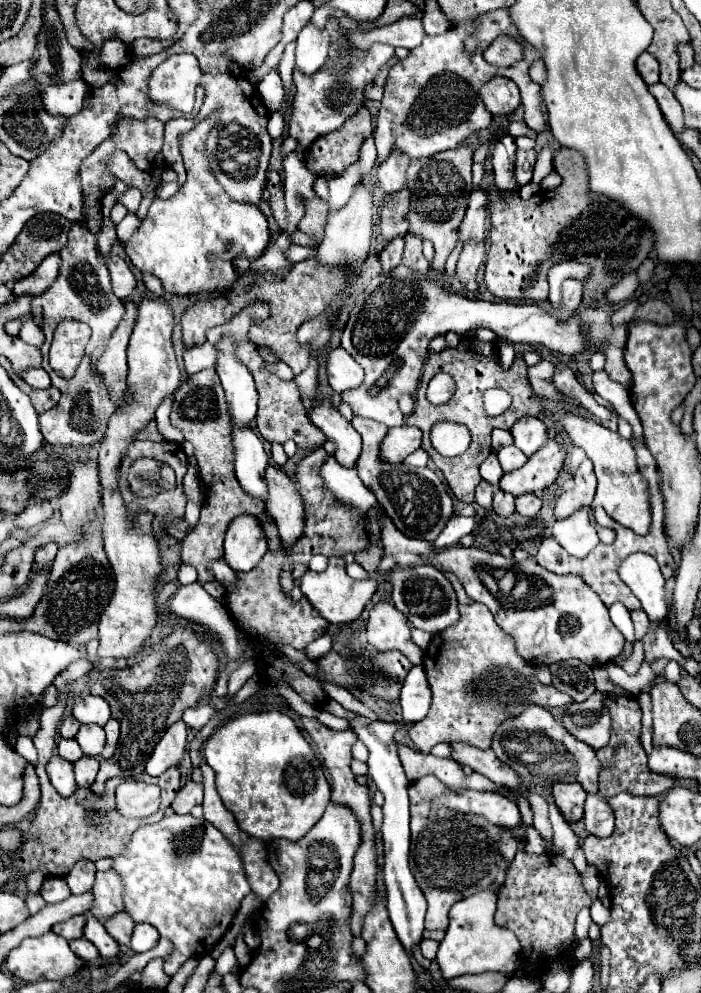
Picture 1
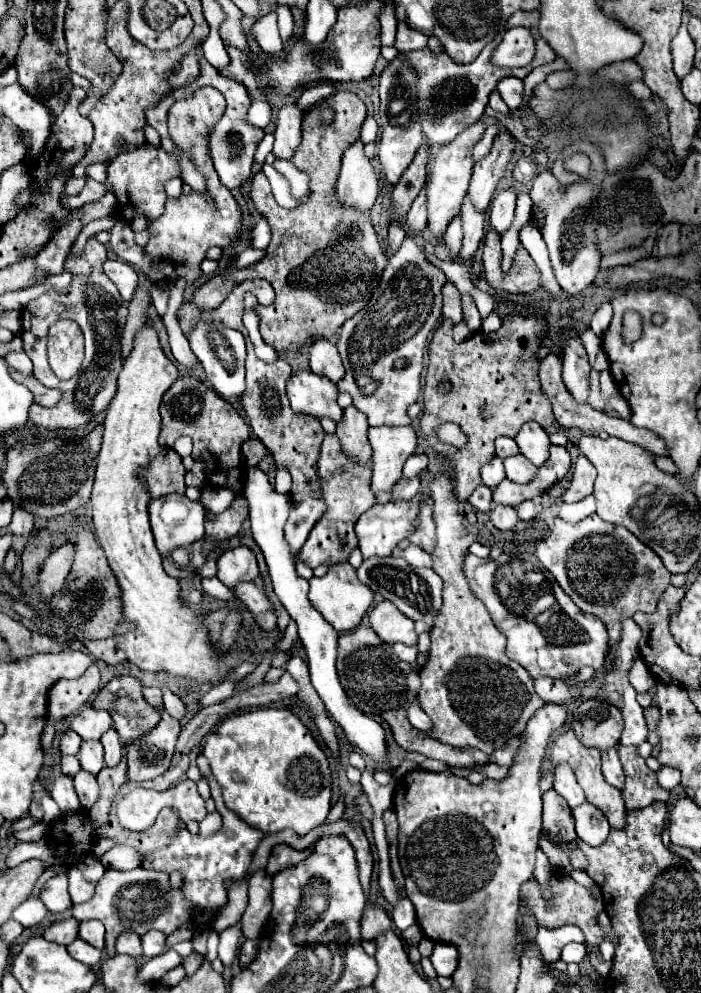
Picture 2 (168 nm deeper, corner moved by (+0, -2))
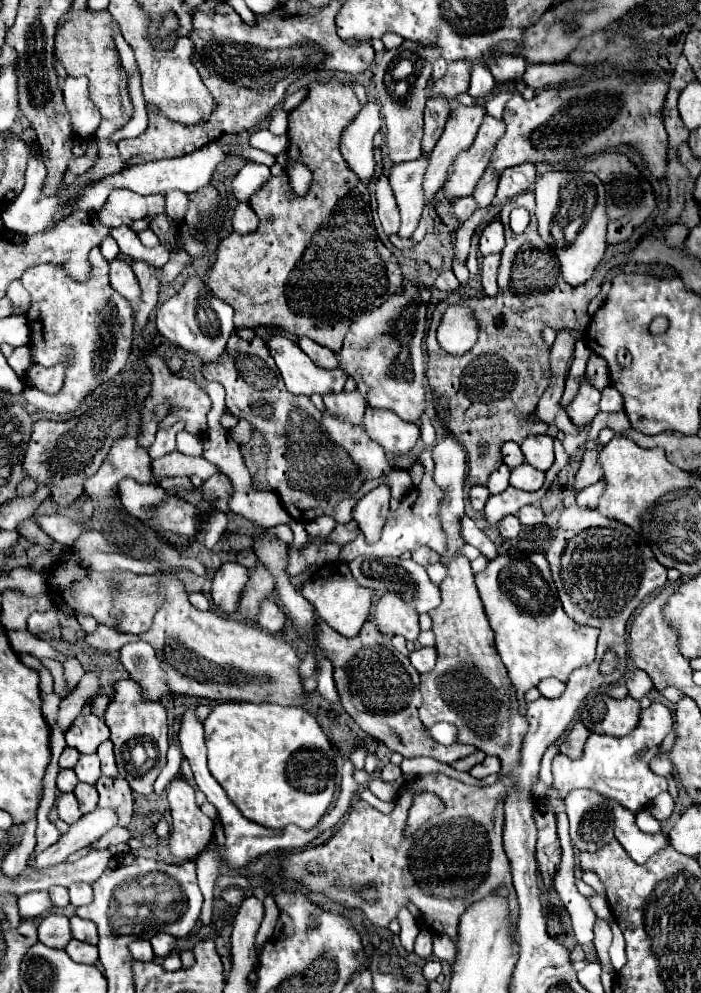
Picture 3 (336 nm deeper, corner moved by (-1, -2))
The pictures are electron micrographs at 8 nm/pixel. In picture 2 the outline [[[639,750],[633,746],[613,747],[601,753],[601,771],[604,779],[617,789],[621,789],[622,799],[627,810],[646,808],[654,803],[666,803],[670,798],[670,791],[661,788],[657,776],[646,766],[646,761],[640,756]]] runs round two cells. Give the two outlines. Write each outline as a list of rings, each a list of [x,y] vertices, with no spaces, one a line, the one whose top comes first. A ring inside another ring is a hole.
[[[617,745],[617,751],[625,779],[621,793],[626,809],[637,810],[654,803],[666,803],[670,791],[659,786],[656,774],[646,766],[639,750],[633,746]]]
[[[617,747],[601,753],[601,771],[604,779],[617,789],[623,789],[625,779]]]

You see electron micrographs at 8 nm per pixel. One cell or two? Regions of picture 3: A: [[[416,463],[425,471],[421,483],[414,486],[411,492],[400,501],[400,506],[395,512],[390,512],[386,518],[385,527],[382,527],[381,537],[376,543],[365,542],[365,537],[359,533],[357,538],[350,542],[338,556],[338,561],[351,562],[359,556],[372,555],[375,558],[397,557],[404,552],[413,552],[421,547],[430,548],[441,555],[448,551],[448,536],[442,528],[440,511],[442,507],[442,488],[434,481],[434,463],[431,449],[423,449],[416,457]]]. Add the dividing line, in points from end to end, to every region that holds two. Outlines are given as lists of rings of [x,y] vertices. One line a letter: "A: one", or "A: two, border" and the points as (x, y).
A: one

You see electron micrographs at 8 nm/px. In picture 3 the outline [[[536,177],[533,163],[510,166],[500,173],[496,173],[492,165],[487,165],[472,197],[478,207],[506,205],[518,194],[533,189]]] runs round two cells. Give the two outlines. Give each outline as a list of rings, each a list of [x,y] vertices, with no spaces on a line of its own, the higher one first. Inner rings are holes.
[[[533,163],[505,168],[503,172],[500,172],[500,181],[491,205],[506,205],[509,200],[512,200],[518,194],[533,189],[536,177],[536,167]]]
[[[487,165],[487,169],[485,169],[485,172],[481,175],[481,179],[472,194],[478,207],[491,206],[491,201],[493,201],[499,181],[500,173],[496,173],[492,165]]]

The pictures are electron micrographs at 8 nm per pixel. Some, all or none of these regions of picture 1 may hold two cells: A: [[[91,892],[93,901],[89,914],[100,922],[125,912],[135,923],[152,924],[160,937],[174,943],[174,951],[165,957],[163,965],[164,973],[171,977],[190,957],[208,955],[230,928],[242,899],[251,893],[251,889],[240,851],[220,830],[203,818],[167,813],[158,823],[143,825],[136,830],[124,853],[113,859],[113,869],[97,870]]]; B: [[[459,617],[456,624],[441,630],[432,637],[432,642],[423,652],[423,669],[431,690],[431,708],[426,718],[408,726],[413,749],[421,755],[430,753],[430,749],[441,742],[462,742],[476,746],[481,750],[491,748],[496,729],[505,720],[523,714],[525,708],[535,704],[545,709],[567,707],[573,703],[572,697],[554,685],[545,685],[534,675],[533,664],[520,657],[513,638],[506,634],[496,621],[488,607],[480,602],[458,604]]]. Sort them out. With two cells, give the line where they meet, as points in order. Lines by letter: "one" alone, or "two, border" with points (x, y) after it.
A: two, border (112, 869), (122, 881), (125, 911)
B: one

